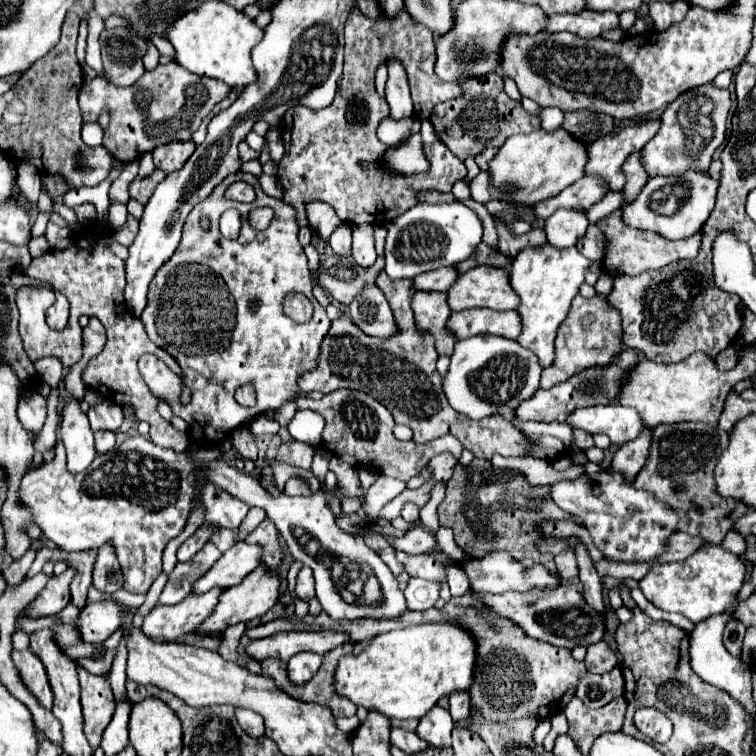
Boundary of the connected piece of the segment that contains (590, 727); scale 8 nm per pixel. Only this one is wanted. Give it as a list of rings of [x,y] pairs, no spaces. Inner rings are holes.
[[[575,696],[565,706],[565,716],[569,720],[569,736],[577,742],[581,754],[587,754],[593,740],[605,732],[619,732],[623,726],[627,702],[625,698],[615,698],[601,710],[581,710],[581,700]]]

